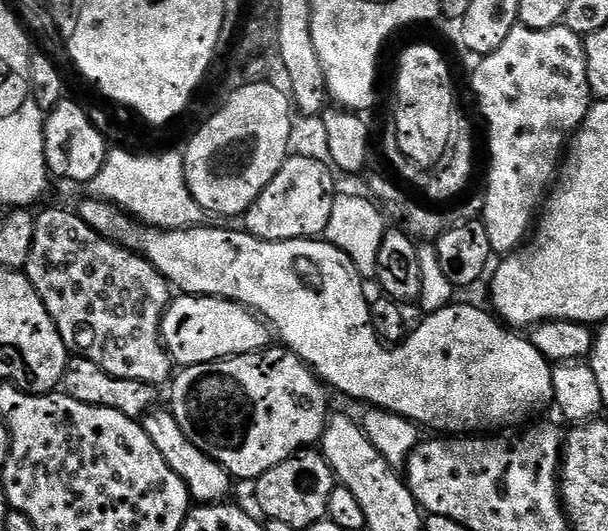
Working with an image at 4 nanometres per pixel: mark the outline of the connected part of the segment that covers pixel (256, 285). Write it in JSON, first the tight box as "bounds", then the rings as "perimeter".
{"bounds":[78,200,553,436],"perimeter":[[[99,200],[87,201],[78,207],[78,213],[83,222],[90,224],[90,228],[94,228],[94,232],[98,232],[103,238],[109,238],[111,242],[117,242],[118,245],[124,246],[128,250],[134,250],[137,254],[144,255],[149,262],[154,264],[154,268],[158,268],[158,272],[162,272],[164,279],[175,287],[177,291],[185,294],[208,294],[212,298],[228,298],[231,302],[240,302],[243,306],[247,306],[249,310],[255,310],[275,333],[276,330],[280,333],[281,339],[279,338],[279,341],[287,349],[293,350],[333,391],[341,390],[348,398],[357,398],[360,402],[369,402],[367,404],[369,407],[387,410],[400,417],[408,418],[409,421],[415,423],[420,428],[429,426],[432,432],[439,432],[444,436],[476,436],[481,432],[500,432],[505,428],[516,428],[521,424],[527,423],[529,421],[527,418],[535,410],[540,410],[547,402],[549,405],[553,401],[553,363],[542,357],[538,352],[538,348],[534,348],[534,344],[527,337],[519,338],[516,335],[519,333],[509,332],[505,329],[487,309],[484,311],[479,310],[476,306],[457,306],[457,304],[451,304],[442,308],[440,311],[435,311],[433,314],[427,315],[423,319],[425,322],[417,330],[415,327],[405,337],[403,342],[387,346],[378,337],[376,329],[372,326],[370,298],[364,295],[364,286],[366,286],[365,279],[361,278],[358,268],[354,268],[350,256],[346,256],[346,252],[334,248],[326,240],[299,238],[298,240],[286,240],[285,242],[267,242],[266,240],[258,240],[253,234],[247,233],[243,229],[219,230],[218,227],[212,226],[213,224],[189,226],[186,230],[159,230],[157,226],[145,226],[141,224],[131,214],[121,212],[111,202],[102,202]]]}

